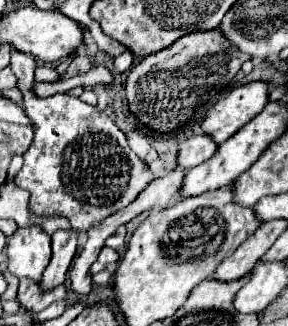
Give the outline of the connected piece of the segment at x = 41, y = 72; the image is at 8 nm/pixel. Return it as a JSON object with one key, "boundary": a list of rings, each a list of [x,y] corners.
{"boundary":[[[40,65],[36,69],[36,81],[44,81],[44,83],[56,83],[60,79],[58,71],[52,65]]]}

